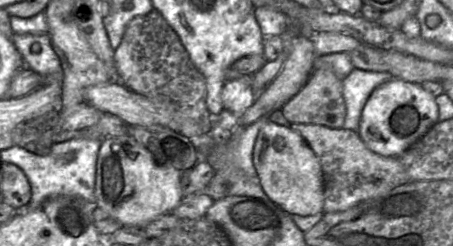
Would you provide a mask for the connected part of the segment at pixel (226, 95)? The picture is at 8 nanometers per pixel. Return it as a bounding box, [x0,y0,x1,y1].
[221,76,257,119]

